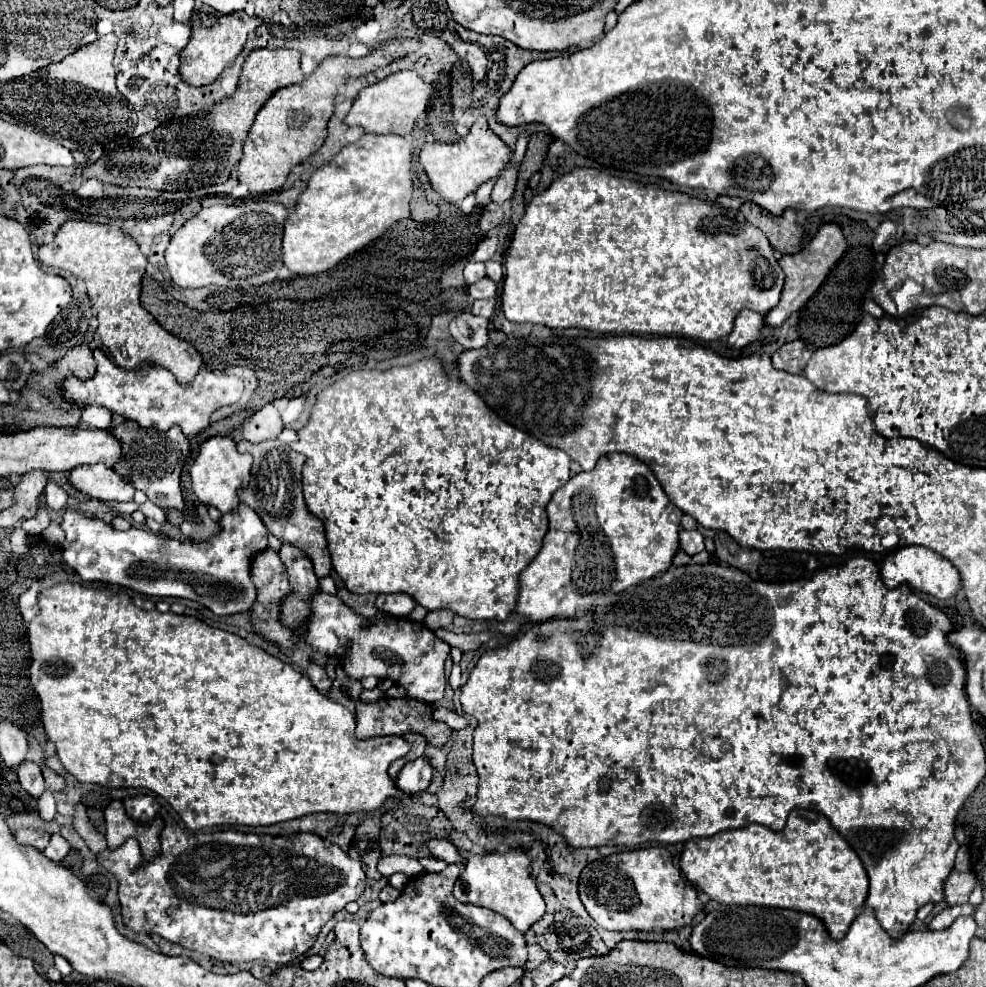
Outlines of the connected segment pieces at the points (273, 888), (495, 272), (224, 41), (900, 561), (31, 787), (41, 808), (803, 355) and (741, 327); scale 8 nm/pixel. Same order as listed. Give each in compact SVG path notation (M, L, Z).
M165 819L159 845L159 855L149 861L145 859L137 839L99 857L101 865L119 881L123 923L133 931L157 933L167 941L225 963L291 963L313 947L321 927L333 917L333 913L341 911L349 901L357 901L365 889L361 863L349 859L341 847L331 845L313 833L273 837L227 829L201 835L191 833L189 839L187 833Z
M487 261L487 277L495 283L501 283L503 279L503 265L497 261Z
M199 7L193 13L191 39L189 39L187 47L179 53L179 59L181 59L179 73L181 73L183 83L187 83L191 87L201 87L201 85L213 83L221 75L221 71L229 63L233 63L235 57L243 51L249 31L255 31L259 25L261 25L259 17L247 17L243 11L231 13L231 15L215 15L213 9Z
M907 545L907 547L897 547L897 549L887 551L887 555L883 557L883 561L879 565L879 573L881 573L883 583L889 589L895 589L895 587L907 583L915 591L923 591L923 593L939 597L939 599L949 599L961 589L961 579L959 579L957 569L945 557L937 555L935 551L931 551L927 547L917 547L917 545Z
M23 761L17 767L17 777L19 777L21 787L27 793L31 793L33 797L39 797L45 791L45 781L43 781L43 775L41 775L41 767L37 763Z
M45 791L39 801L37 801L37 811L39 815L45 819L45 821L51 821L55 817L55 799L53 799L53 793L51 791Z
M791 341L773 353L773 367L793 375L801 375L809 357L811 351L805 347L803 341Z
M743 309L735 319L735 327L729 335L729 345L739 349L739 347L745 347L745 345L757 341L761 337L763 325L765 325L765 317L761 313Z

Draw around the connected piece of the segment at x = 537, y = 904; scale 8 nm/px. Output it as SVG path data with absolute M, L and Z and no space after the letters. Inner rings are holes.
M509 849L505 853L471 853L471 851L461 851L465 855L467 863L463 869L463 877L457 879L455 883L455 899L461 903L473 903L481 907L489 907L503 917L507 917L519 931L527 931L541 915L545 913L545 901L531 877L531 859L527 857L525 849Z

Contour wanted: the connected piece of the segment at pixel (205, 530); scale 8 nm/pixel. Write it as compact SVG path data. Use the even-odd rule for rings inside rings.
M195 505L193 509L193 515L187 517L183 523L181 523L181 533L185 533L189 539L193 541L205 541L205 537L211 537L213 533L219 531L219 525L213 523L207 515L207 507L205 505Z

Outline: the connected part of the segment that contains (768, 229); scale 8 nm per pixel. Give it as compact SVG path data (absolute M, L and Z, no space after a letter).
M747 201L741 205L741 213L751 225L759 227L767 235L773 249L777 249L781 253L799 253L801 251L803 227L797 225L793 209L787 209L781 217L775 217L775 215L767 213L763 207L755 205L753 201Z

